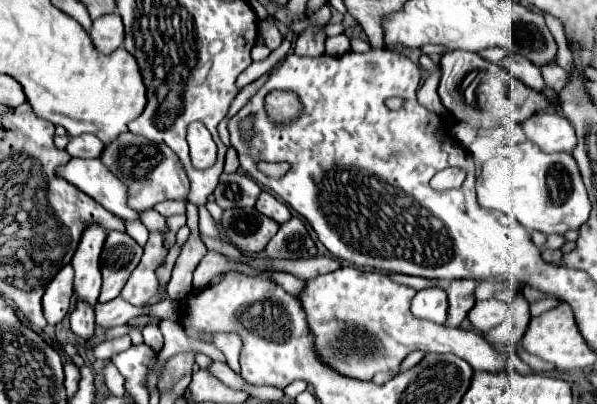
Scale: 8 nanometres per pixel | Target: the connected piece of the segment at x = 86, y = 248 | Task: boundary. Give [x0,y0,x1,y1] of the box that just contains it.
[72,222,106,304]

